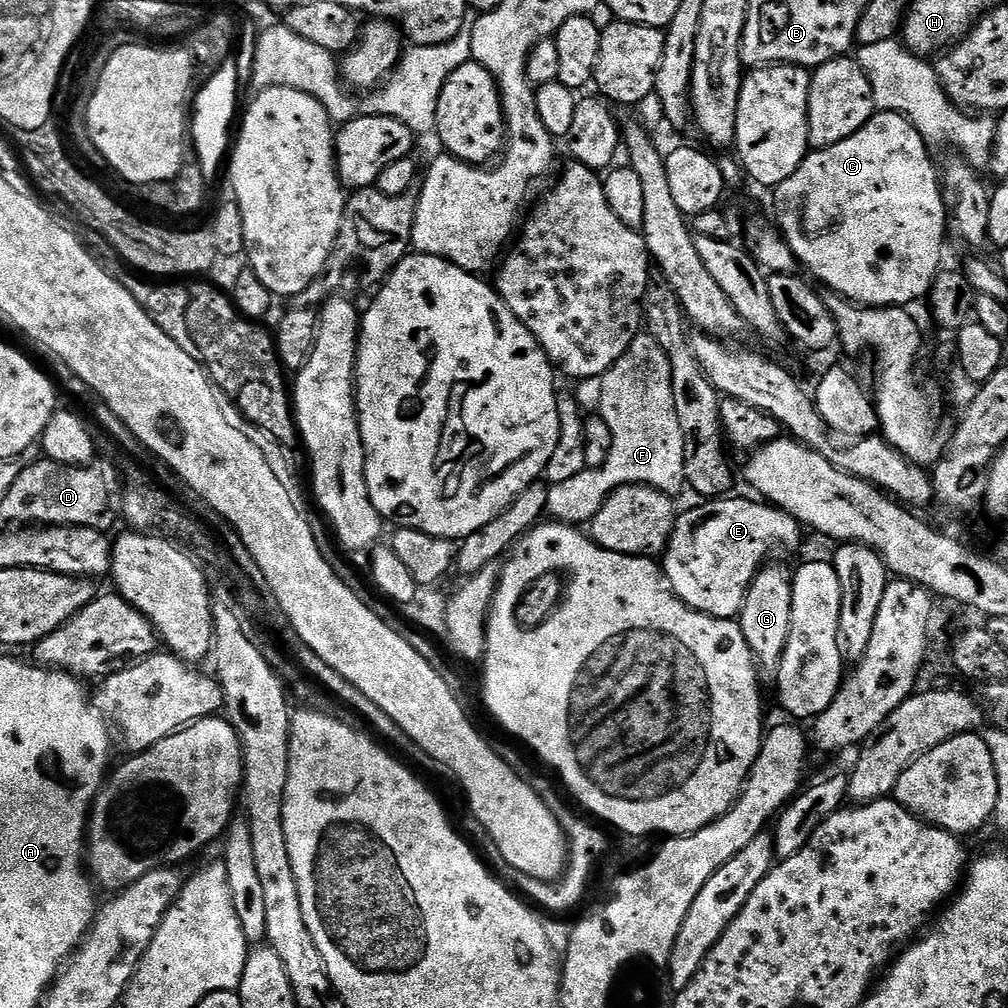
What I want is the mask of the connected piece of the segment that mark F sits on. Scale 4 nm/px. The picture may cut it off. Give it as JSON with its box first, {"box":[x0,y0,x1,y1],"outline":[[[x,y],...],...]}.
{"box":[549,335,685,526],"outline":[[[637,335],[622,358],[603,376],[579,381],[576,398],[584,410],[598,403],[597,411],[611,430],[610,455],[602,467],[587,467],[573,478],[549,487],[549,519],[573,526],[588,524],[609,495],[624,485],[650,486],[671,498],[685,489],[685,439],[674,409],[670,360],[652,335]]]}

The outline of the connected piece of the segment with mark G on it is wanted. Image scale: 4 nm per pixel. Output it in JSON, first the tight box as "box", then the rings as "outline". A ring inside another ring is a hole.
{"box":[738,563,794,669],"outline":[[[765,563],[757,572],[748,587],[744,605],[738,617],[738,623],[746,642],[750,646],[756,663],[761,669],[775,669],[784,659],[784,647],[788,637],[793,635],[794,621],[792,618],[792,578],[793,569],[784,564]]]}

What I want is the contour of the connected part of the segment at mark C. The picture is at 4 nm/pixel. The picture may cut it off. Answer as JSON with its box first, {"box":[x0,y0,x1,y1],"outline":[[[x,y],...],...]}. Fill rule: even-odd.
{"box":[774,111,950,308],"outline":[[[877,111],[870,118],[870,122],[866,122],[866,126],[858,130],[858,134],[829,148],[809,151],[798,166],[798,170],[794,170],[794,174],[790,174],[786,182],[776,185],[774,195],[776,195],[777,217],[775,216],[775,219],[778,221],[780,231],[784,233],[784,240],[796,255],[797,261],[801,265],[805,264],[825,284],[823,286],[825,289],[845,296],[847,300],[853,300],[855,304],[863,304],[870,308],[912,306],[915,300],[920,300],[923,296],[925,299],[931,293],[932,285],[935,284],[936,277],[942,271],[940,263],[944,260],[944,235],[948,232],[948,224],[950,228],[950,212],[948,208],[944,209],[944,196],[940,193],[942,180],[938,172],[936,176],[936,168],[932,165],[932,156],[928,151],[930,151],[928,141],[922,138],[922,134],[918,134],[916,127],[906,117],[897,112]]]}

